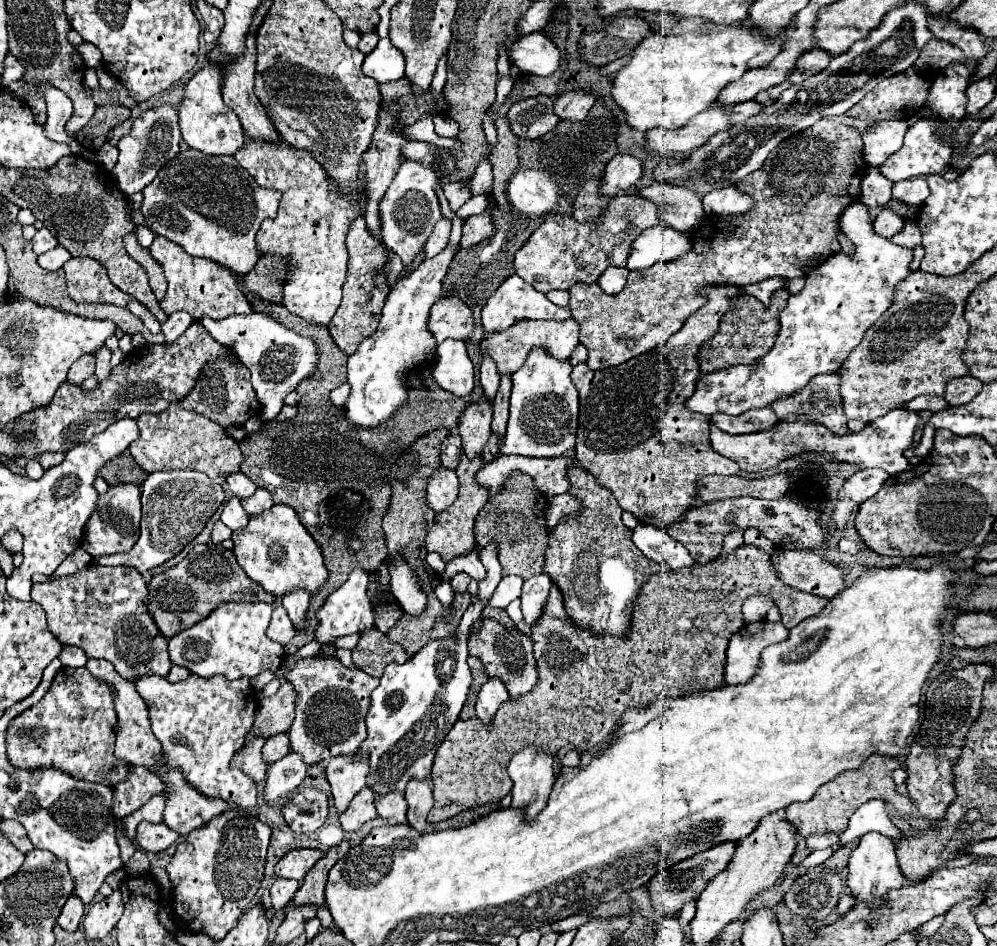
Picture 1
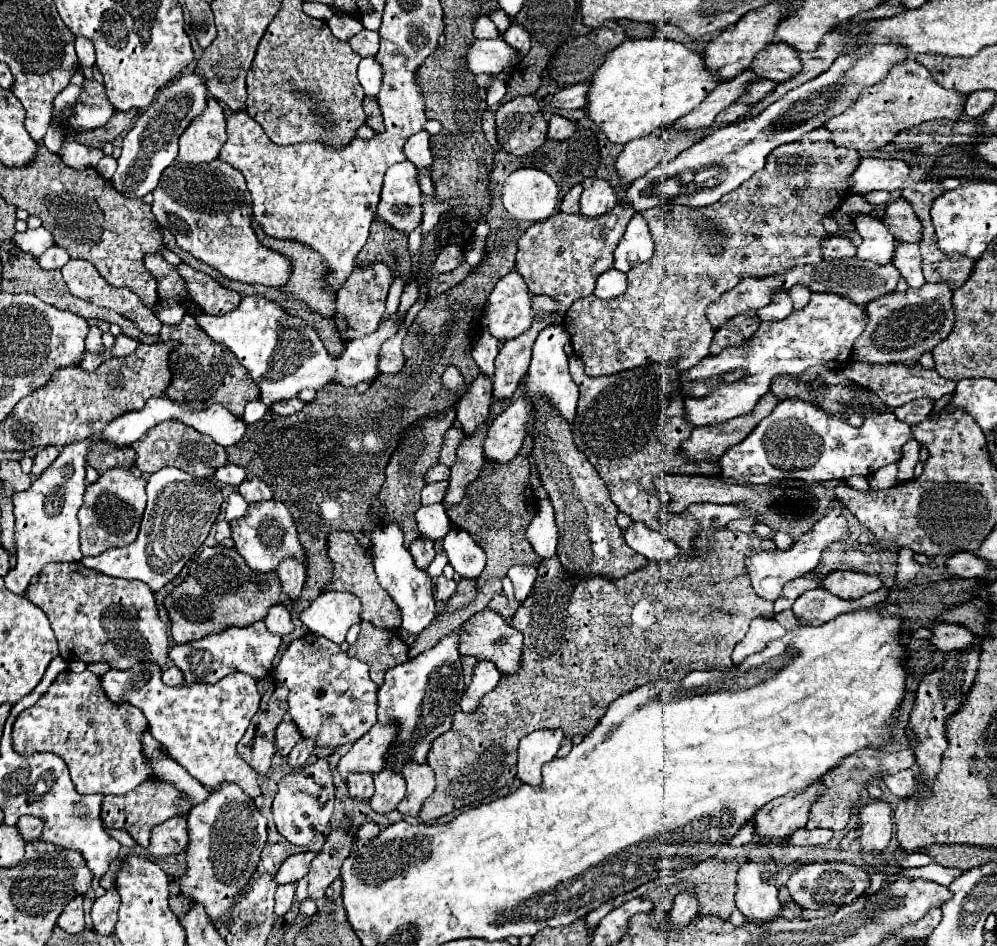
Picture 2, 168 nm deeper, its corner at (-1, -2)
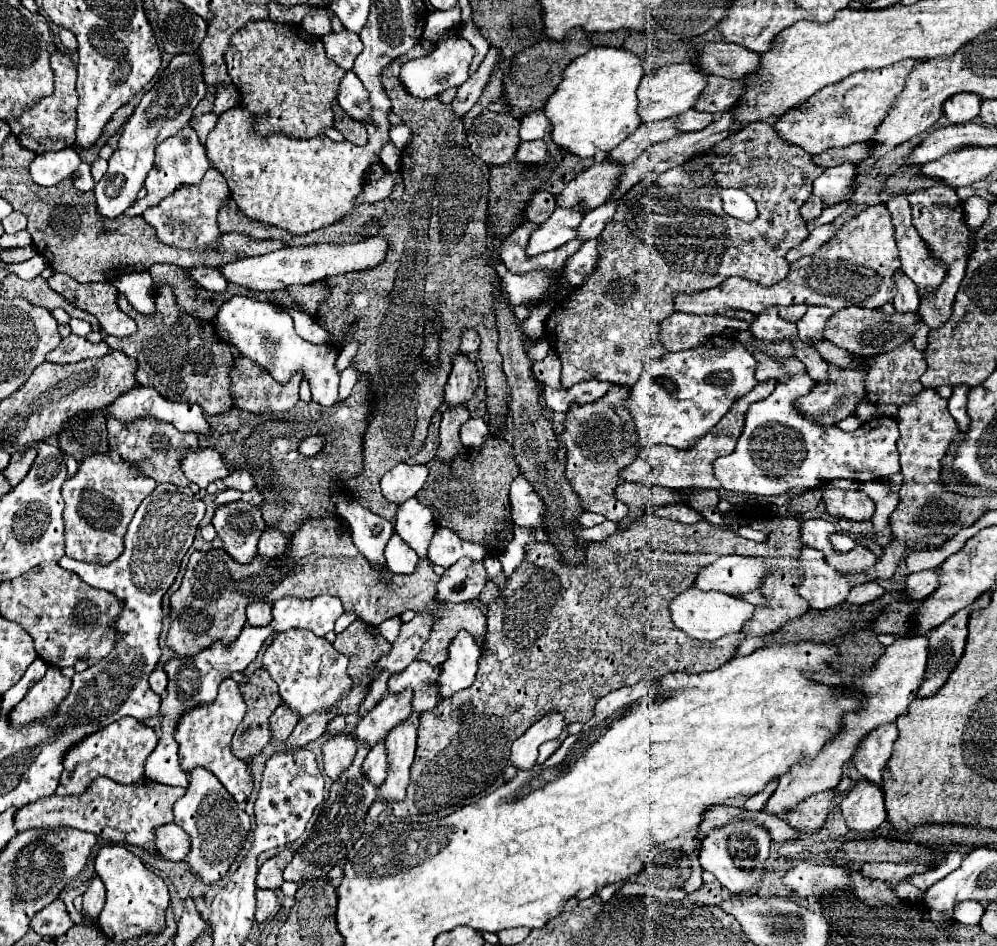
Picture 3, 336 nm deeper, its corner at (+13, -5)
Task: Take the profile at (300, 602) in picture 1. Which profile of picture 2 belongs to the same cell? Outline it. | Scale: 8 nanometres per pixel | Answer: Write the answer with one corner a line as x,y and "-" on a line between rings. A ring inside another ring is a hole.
284,559
284,563
280,563
280,569
276,573
280,577
282,591
290,597
292,603
296,603
306,583
306,569
302,567
302,563
298,563
296,559

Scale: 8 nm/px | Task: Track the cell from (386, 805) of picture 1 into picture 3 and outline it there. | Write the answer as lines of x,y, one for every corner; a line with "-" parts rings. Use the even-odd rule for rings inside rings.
380,740
378,744
374,744
364,760
362,766
364,774
370,778
370,782
374,782
376,786
380,786
386,780
388,774
388,760
386,760
386,746
384,740

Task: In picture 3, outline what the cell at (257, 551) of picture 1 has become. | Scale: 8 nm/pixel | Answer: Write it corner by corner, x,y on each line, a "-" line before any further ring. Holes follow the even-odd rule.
244,500
218,506
212,524
224,542
224,550
236,562
250,562
254,558
258,534
266,528
260,508

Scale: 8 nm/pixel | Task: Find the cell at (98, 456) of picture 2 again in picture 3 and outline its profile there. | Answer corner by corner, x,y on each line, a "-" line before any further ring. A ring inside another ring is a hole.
102,410
80,412
66,422
58,434
58,446
64,454
74,456
78,462
90,454
108,452
106,418

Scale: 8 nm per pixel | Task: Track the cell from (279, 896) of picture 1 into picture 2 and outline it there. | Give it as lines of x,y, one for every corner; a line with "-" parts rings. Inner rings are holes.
288,883
288,885
278,885
276,897
274,897
274,899
276,899
276,907
274,907
276,915
284,915
284,913
292,907
294,891
296,891
296,887
294,887
292,883

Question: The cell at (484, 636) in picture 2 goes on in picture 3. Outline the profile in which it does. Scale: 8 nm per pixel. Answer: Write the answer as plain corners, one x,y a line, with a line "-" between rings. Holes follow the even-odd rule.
308,518
290,538
290,548
278,558
256,558
250,564
240,564
226,554
226,550
194,552
186,566
182,586
170,596
172,626
166,646
178,656
196,656
200,650
210,648
214,642
230,646
242,626
246,624
246,606
250,602
276,602
282,596
316,598
330,594
342,600
346,612
354,612
366,624
380,624
404,610
430,612
434,624
416,660
428,662
432,668
446,660
446,646
458,630
470,630
482,646
486,636
486,616
474,602
446,604
436,600
436,584
440,576
432,570
428,558
420,558
412,574
394,574
388,568
374,568
354,546
350,532
340,520
334,518

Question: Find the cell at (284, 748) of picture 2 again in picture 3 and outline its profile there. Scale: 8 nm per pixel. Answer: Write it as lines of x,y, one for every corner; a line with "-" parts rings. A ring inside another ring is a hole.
280,704
280,706
274,710
272,718
270,718
272,736
274,736
276,740
282,740
282,742
284,742
284,740
292,734
292,730
296,728
298,720
300,720
300,716
298,716
294,710
290,710
286,704

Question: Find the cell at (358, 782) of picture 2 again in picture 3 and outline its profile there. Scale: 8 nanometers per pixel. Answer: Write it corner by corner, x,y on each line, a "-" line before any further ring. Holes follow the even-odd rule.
340,732
332,736
330,740
324,742
322,746
322,762
324,762
324,772
334,780
338,774
350,766
356,750
356,738
352,732

